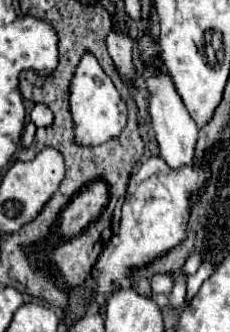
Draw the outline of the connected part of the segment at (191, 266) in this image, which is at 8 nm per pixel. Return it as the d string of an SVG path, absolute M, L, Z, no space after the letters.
M193 252L187 260L185 260L185 264L183 264L183 274L187 274L187 276L191 276L191 274L195 274L197 272L197 268L203 264L203 260L201 260L201 256L197 254L197 252Z

